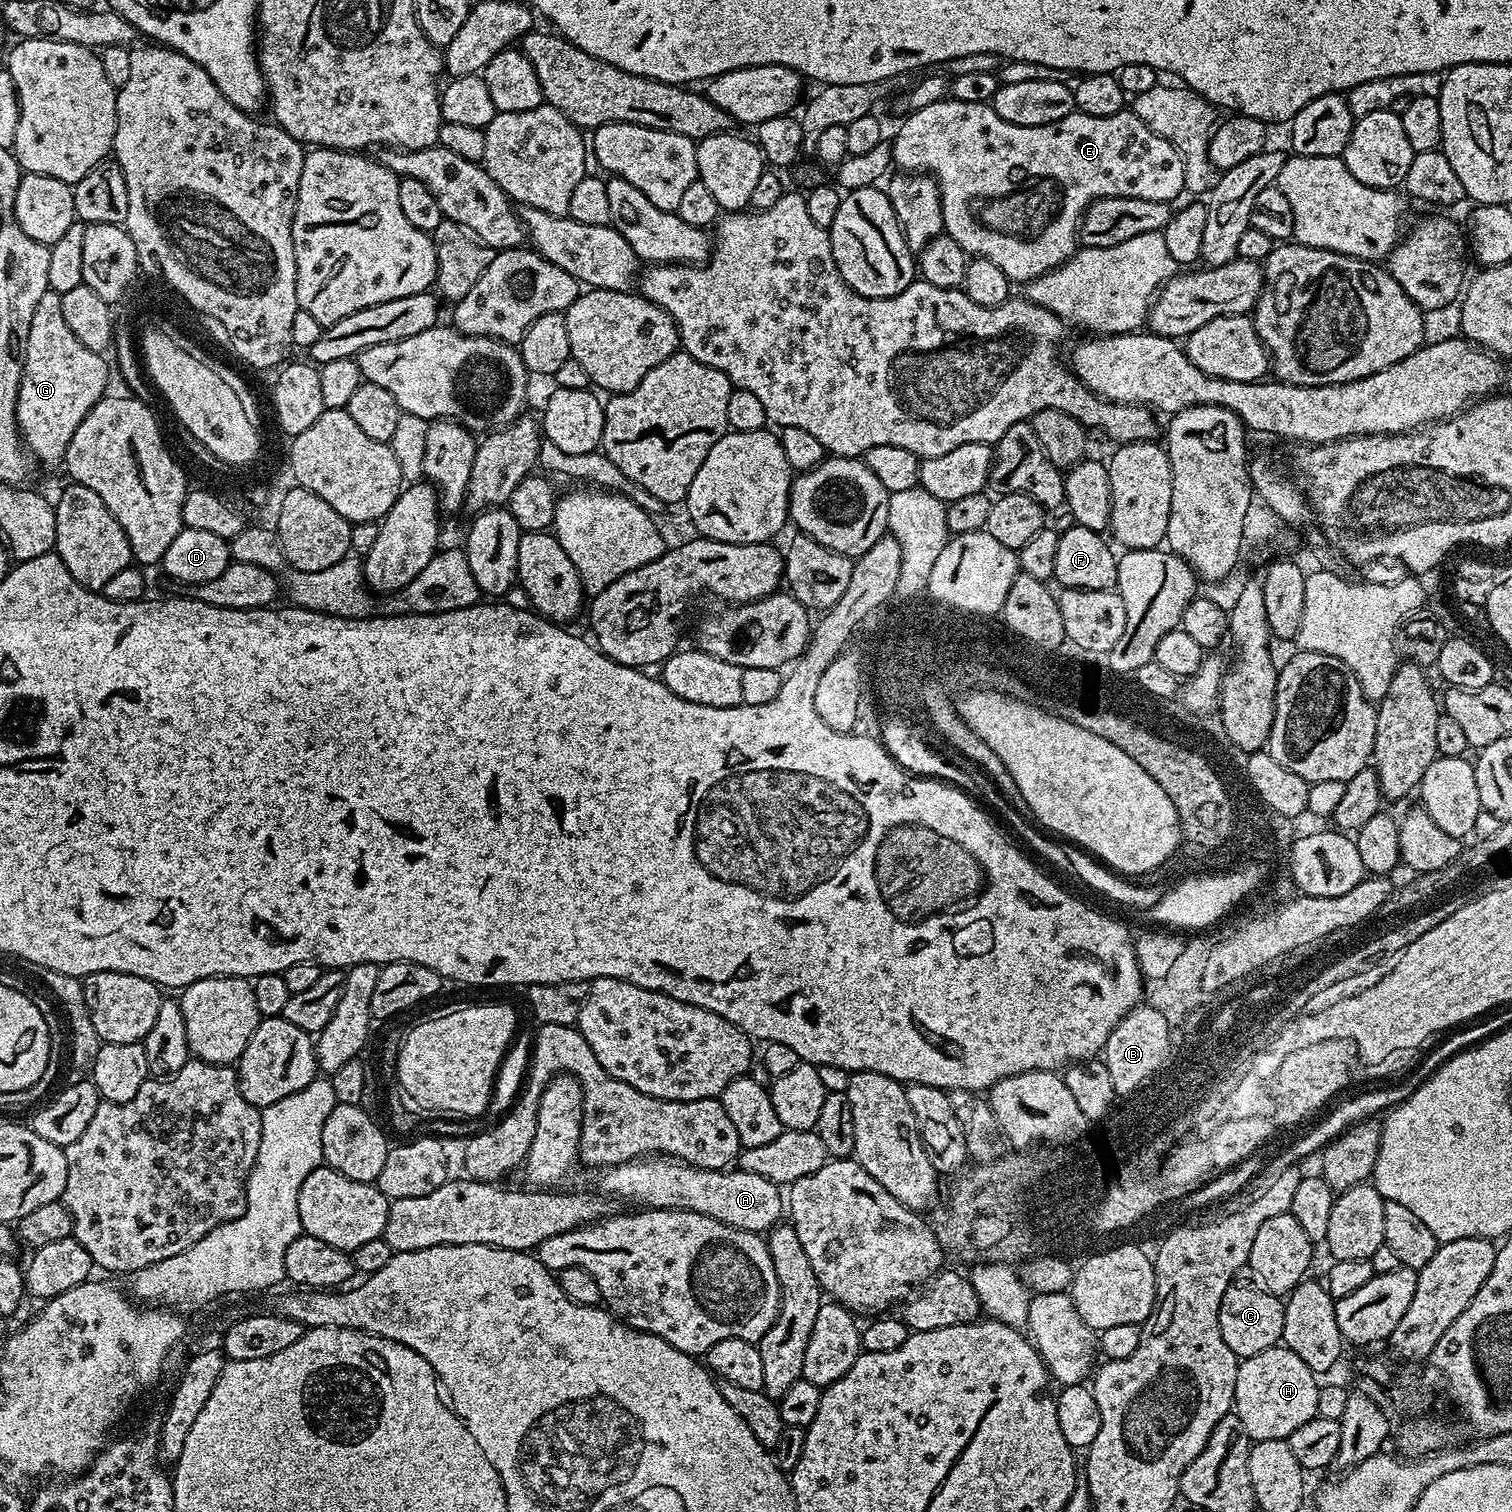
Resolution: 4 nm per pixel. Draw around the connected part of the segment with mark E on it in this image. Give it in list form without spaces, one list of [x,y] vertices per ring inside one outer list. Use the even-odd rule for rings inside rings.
[[[945,98],[930,106],[922,106],[922,110],[917,112],[907,113],[903,119],[900,129],[896,132],[896,141],[891,141],[890,144],[895,167],[908,174],[931,176],[940,185],[941,212],[944,219],[943,231],[950,238],[954,238],[954,242],[958,242],[958,246],[962,246],[965,253],[972,256],[984,256],[990,262],[994,262],[994,266],[998,266],[998,270],[1002,270],[1002,274],[1006,274],[1009,281],[1012,282],[1016,282],[1016,280],[1027,282],[1036,280],[1039,276],[1045,276],[1051,268],[1060,267],[1061,258],[1067,258],[1077,251],[1078,225],[1081,216],[1093,200],[1106,199],[1108,196],[1121,196],[1130,199],[1150,199],[1162,203],[1174,201],[1173,199],[1179,192],[1185,191],[1184,163],[1178,150],[1170,142],[1166,142],[1166,138],[1154,134],[1154,130],[1150,130],[1150,126],[1146,126],[1146,122],[1142,122],[1142,118],[1138,118],[1136,113],[1131,110],[1110,114],[1106,118],[1094,118],[1085,112],[1073,110],[1069,116],[1053,124],[1018,126],[998,118],[991,103],[979,104],[978,102],[962,102],[961,100]]]

